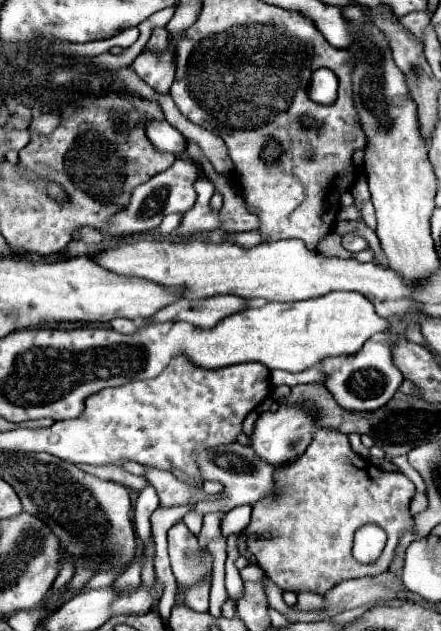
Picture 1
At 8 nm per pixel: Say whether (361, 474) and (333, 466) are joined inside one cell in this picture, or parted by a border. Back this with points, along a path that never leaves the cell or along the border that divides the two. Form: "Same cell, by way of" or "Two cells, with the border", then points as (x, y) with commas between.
Same cell, by way of (348, 467)

